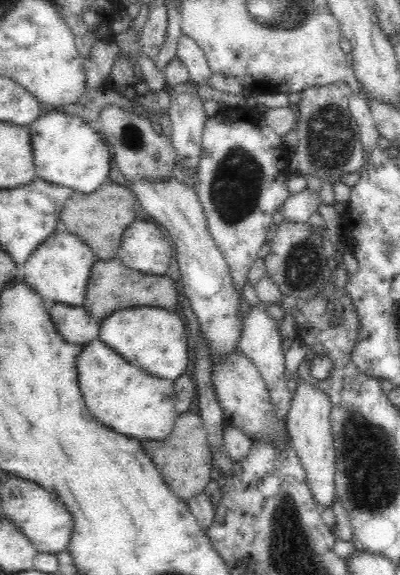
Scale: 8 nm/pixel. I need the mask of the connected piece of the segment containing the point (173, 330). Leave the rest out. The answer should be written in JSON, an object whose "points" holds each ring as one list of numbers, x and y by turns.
{"points":[[136,306,115,310,100,321,98,338,129,364,150,375,174,381,188,373,191,349,187,346,185,326,177,313,154,306]]}

